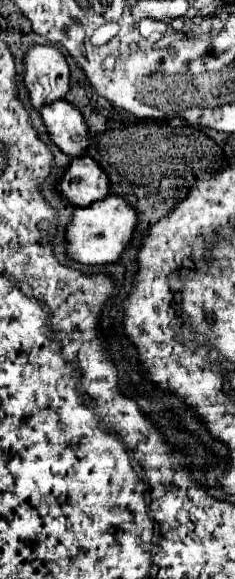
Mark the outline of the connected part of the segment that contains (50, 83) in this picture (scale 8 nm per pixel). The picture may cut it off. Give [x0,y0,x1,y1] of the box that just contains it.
[22,45,70,109]

